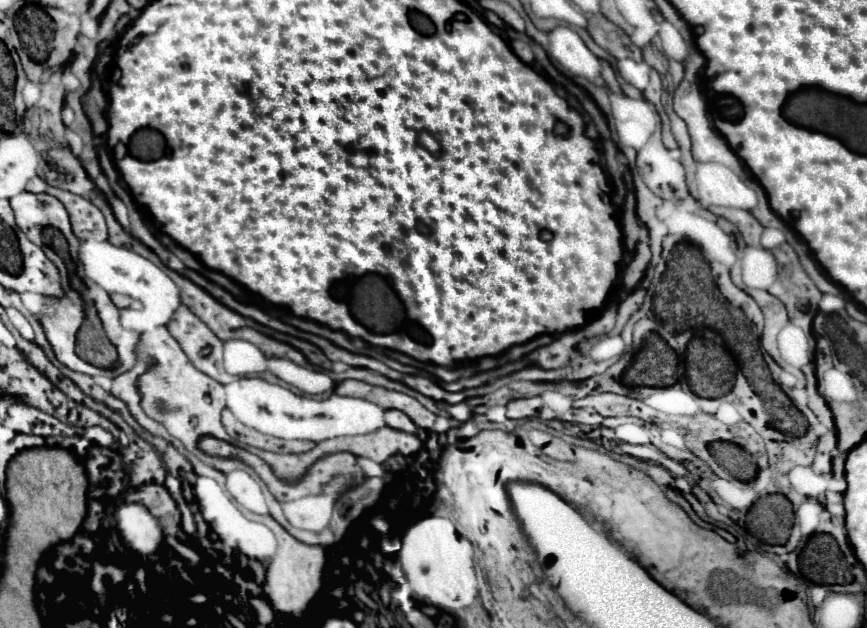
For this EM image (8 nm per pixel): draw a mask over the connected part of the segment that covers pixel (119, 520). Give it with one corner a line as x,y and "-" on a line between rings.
124,502
116,508
116,528
126,548
148,556
158,550
164,540
162,520
152,516
144,504

